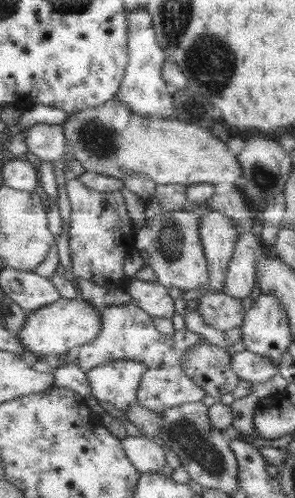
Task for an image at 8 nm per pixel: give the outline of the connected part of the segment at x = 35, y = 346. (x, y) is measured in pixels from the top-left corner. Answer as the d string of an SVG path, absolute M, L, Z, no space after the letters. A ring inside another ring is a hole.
M61 297L45 308L28 312L27 322L18 336L23 345L34 354L33 362L35 362L45 358L53 360L60 354L67 354L75 346L81 347L89 342L95 342L101 330L103 330L103 317L93 303L80 297L77 299Z

